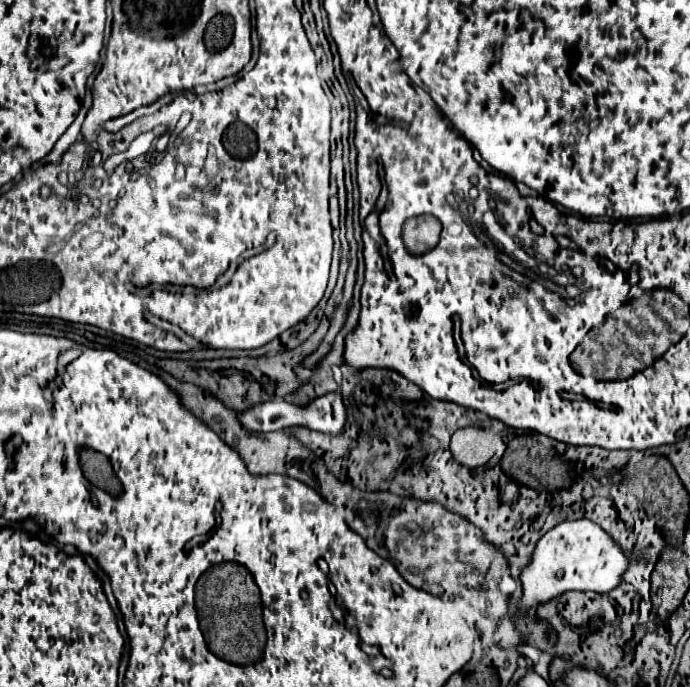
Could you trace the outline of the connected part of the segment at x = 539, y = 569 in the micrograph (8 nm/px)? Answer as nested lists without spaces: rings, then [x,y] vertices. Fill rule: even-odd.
[[[589,519],[559,523],[537,541],[531,563],[521,573],[523,595],[517,611],[527,613],[531,609],[537,609],[541,603],[549,603],[567,591],[607,593],[621,583],[625,569],[625,553],[599,525]]]

